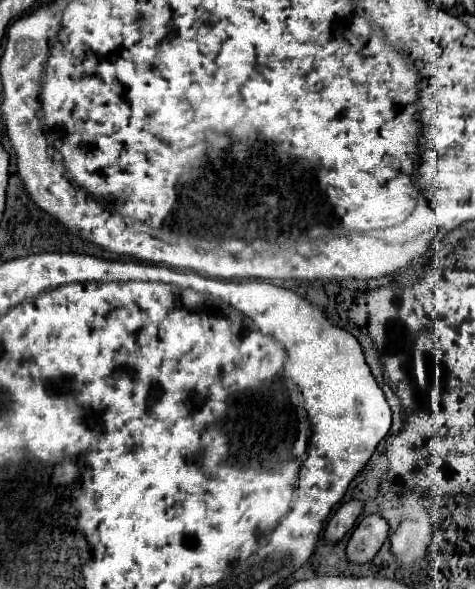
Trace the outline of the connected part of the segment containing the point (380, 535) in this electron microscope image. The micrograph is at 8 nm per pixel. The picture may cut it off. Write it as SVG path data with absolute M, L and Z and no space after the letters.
M380 515L364 517L358 527L352 531L346 553L348 559L354 563L368 563L382 547L384 539L388 537L388 523Z

